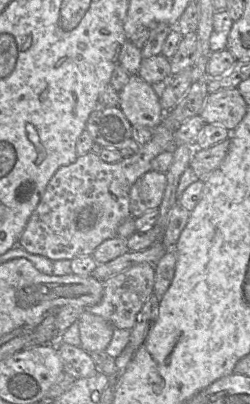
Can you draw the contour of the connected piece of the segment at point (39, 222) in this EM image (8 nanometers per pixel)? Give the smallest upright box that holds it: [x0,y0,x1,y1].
[19,125,174,261]

